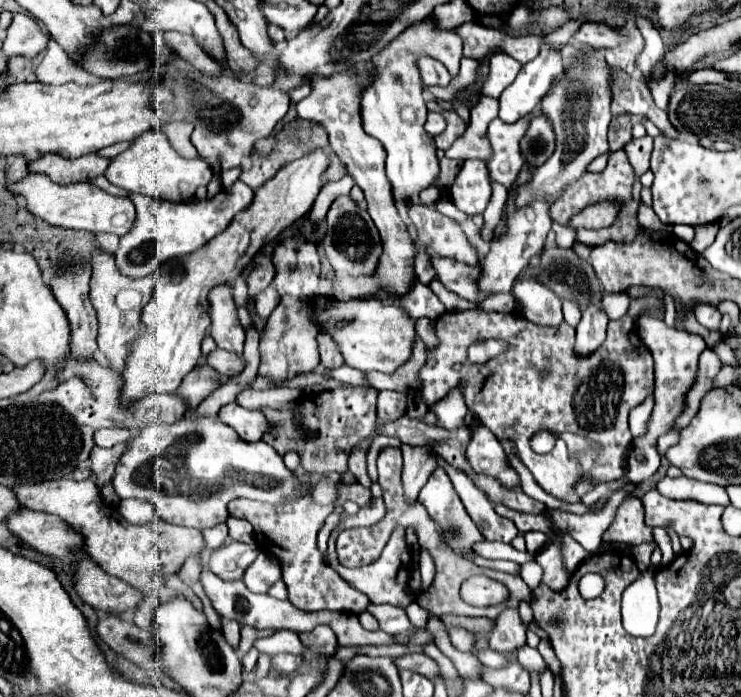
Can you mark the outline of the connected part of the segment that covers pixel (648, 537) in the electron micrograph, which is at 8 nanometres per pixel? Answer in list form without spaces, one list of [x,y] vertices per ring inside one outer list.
[[[628,495],[618,507],[614,523],[606,529],[604,541],[624,541],[628,545],[640,545],[652,541],[652,529],[644,525],[644,507],[642,501],[634,495]]]

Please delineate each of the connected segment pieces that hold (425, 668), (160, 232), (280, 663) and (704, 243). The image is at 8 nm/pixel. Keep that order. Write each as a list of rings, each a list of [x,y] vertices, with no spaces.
[[[408,653],[402,657],[394,659],[398,669],[410,669],[410,671],[418,671],[422,675],[426,675],[428,679],[434,679],[438,675],[438,665],[434,659],[430,659],[424,653]]]
[[[236,181],[230,189],[222,189],[214,199],[198,201],[196,205],[170,203],[164,199],[152,199],[136,193],[130,195],[130,199],[136,205],[136,221],[130,233],[120,237],[120,247],[116,257],[118,269],[122,271],[122,275],[130,275],[132,279],[138,279],[154,273],[168,259],[198,251],[212,237],[222,233],[232,223],[234,215],[250,205],[252,197],[254,191],[242,181]]]
[[[282,653],[282,655],[274,655],[272,657],[272,663],[274,663],[274,669],[284,673],[284,675],[292,675],[300,663],[302,663],[302,657],[298,655],[290,655],[290,653]]]
[[[706,223],[702,227],[694,227],[694,231],[696,231],[696,235],[692,239],[694,251],[702,253],[706,247],[710,247],[714,243],[714,239],[716,239],[718,227],[720,227],[720,223]]]

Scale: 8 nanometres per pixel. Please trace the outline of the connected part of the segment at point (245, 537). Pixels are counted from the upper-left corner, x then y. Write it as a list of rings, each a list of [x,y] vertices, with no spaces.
[[[230,517],[226,523],[228,523],[228,527],[230,527],[228,537],[230,537],[232,541],[252,543],[252,527],[250,527],[250,523],[240,521],[240,519],[234,519],[234,517]]]

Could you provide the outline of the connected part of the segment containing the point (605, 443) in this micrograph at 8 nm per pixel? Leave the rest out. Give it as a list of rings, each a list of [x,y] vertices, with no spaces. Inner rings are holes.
[[[644,297],[644,299],[632,299],[630,313],[620,319],[620,321],[610,321],[608,323],[608,337],[606,343],[600,345],[592,355],[588,357],[576,357],[574,353],[574,329],[566,323],[558,327],[540,327],[530,323],[528,319],[516,315],[516,313],[488,313],[478,309],[472,311],[462,311],[462,313],[444,313],[438,317],[436,323],[436,335],[440,339],[440,345],[428,353],[426,367],[420,373],[422,379],[422,395],[428,405],[434,405],[438,399],[442,399],[452,387],[458,383],[466,383],[466,403],[468,409],[478,417],[478,421],[488,427],[498,439],[512,439],[516,443],[518,455],[522,463],[530,469],[534,475],[536,483],[552,497],[562,499],[566,503],[578,503],[580,497],[574,491],[574,485],[578,483],[580,477],[590,477],[594,483],[604,483],[604,481],[614,481],[624,477],[624,461],[626,453],[632,443],[632,435],[628,429],[628,413],[640,405],[654,389],[654,359],[648,351],[648,347],[640,341],[640,337],[634,333],[634,319],[640,317],[644,307],[656,307],[658,301],[654,297]],[[476,339],[504,339],[510,343],[510,349],[500,353],[498,357],[482,363],[482,365],[472,365],[466,361],[466,351]],[[462,363],[464,367],[460,371],[454,371],[452,365]],[[548,369],[550,373],[544,377],[542,371]],[[548,429],[554,433],[556,447],[554,451],[540,455],[534,453],[530,447],[530,439],[540,431]],[[564,431],[574,431],[582,433],[594,441],[600,443],[600,451],[586,451],[580,457],[568,457],[566,443],[560,439],[560,433]]]

